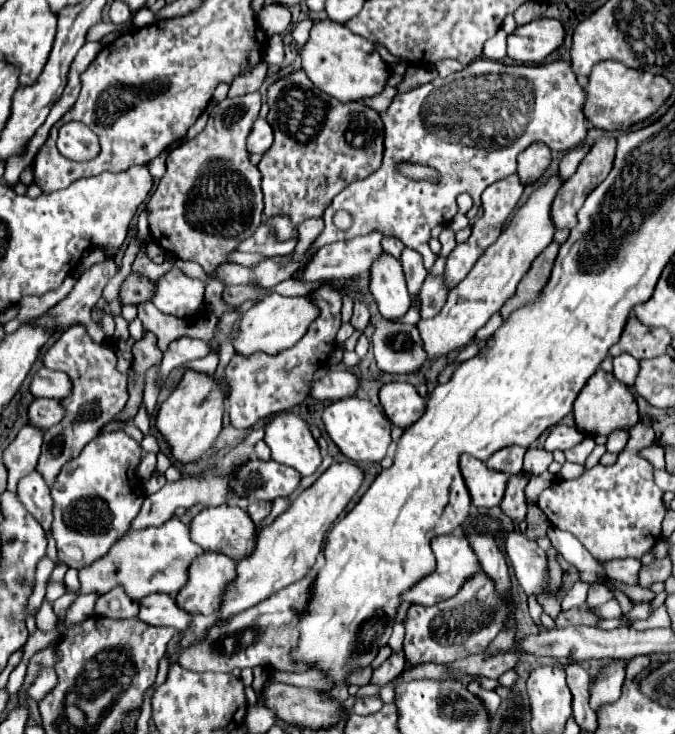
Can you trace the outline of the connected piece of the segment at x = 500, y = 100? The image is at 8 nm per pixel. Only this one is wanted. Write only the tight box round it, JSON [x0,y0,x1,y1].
[214,58,590,288]

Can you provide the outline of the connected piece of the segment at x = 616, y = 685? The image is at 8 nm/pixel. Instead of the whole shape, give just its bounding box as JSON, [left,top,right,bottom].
[590,660,624,712]

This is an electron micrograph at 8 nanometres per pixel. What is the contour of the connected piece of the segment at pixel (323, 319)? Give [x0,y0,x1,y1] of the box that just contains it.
[226,282,342,430]

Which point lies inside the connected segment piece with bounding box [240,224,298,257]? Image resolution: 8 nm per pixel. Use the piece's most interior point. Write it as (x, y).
(264, 241)

